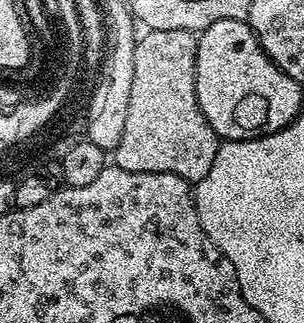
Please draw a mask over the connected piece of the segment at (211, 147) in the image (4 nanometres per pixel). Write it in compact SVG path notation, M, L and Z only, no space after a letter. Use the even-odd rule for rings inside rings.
M188 30L147 31L146 37L134 45L136 70L132 70L132 94L128 97L128 119L124 122L126 138L113 149L112 160L117 167L133 172L163 172L197 182L208 174L212 158L216 158L220 138L212 130L200 102L196 98L196 50L198 36Z

